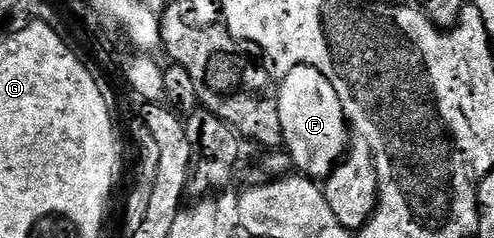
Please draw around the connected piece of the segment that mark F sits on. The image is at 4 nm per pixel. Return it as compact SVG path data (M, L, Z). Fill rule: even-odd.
M296 66L280 79L277 99L284 153L291 156L294 167L304 177L310 180L328 178L351 142L351 127L345 121L343 104L339 104L331 80L314 66Z

